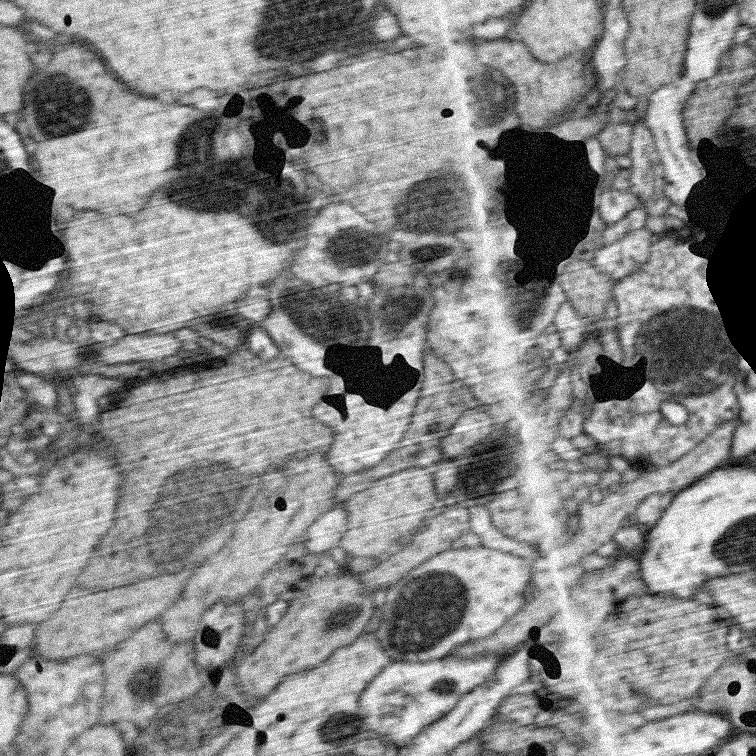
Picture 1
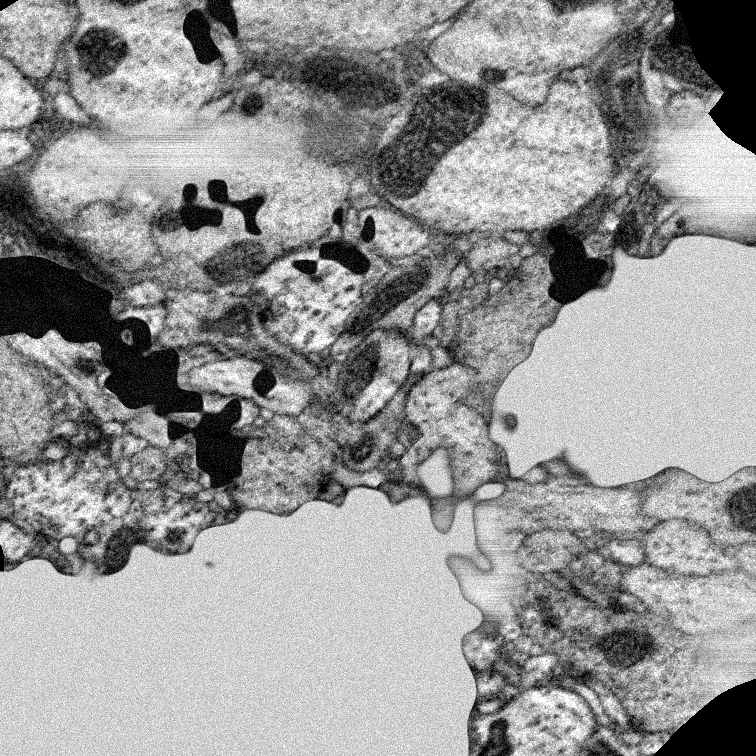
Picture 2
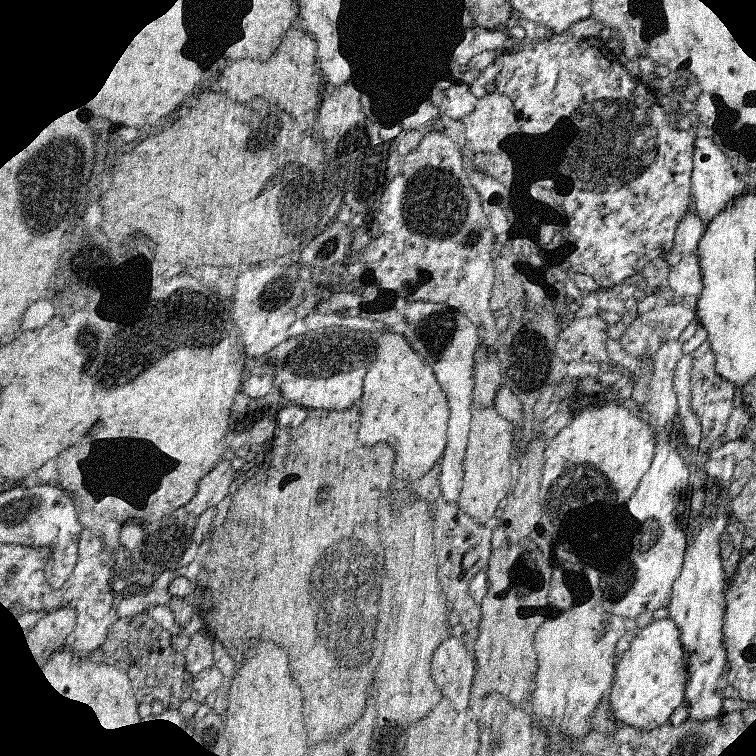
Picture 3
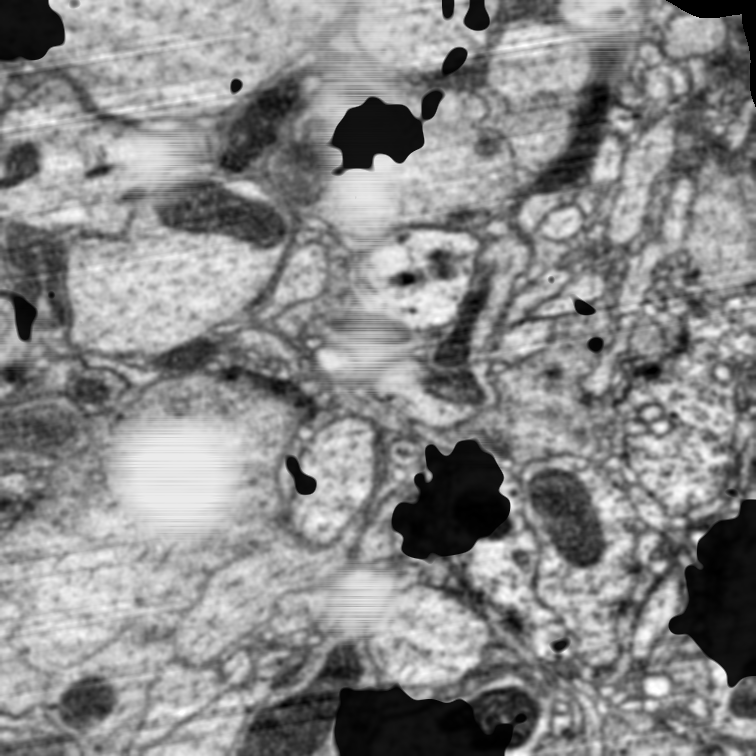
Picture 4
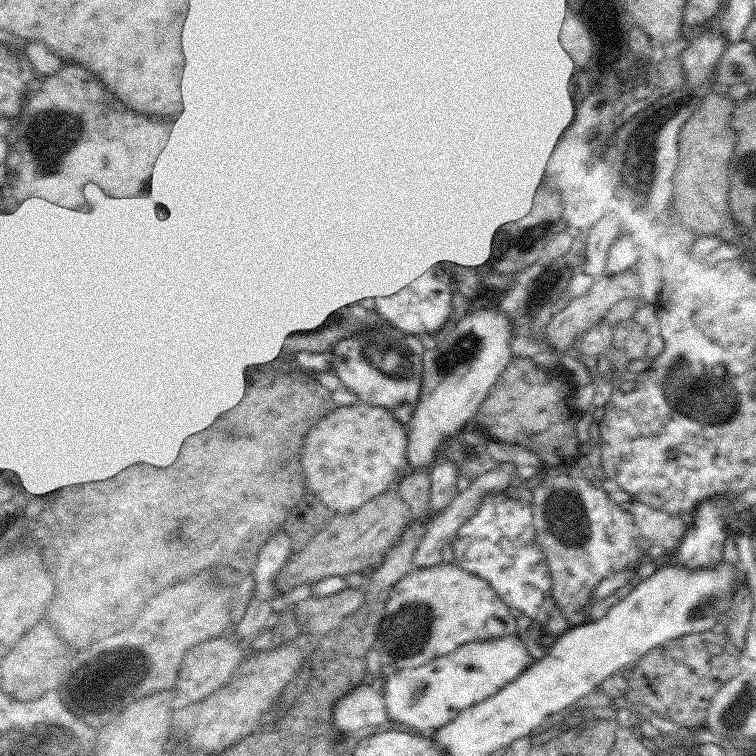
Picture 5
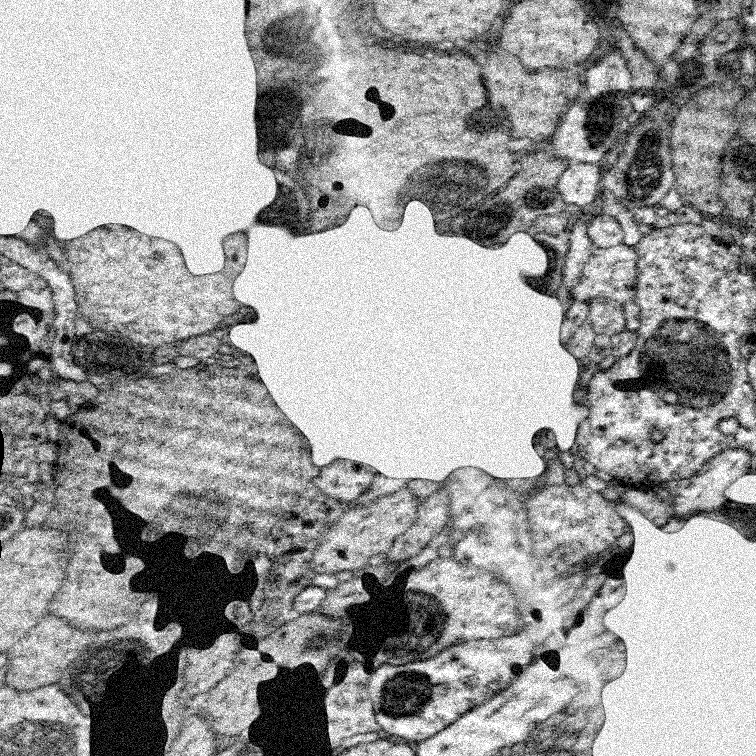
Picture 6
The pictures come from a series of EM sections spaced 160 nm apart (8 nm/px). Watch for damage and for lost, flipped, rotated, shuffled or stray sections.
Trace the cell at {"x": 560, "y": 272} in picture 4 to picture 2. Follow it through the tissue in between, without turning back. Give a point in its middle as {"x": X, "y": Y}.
{"x": 243, "y": 378}

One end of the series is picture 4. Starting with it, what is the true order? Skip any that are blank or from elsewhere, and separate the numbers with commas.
4, 2, 5, 6, 3, 1

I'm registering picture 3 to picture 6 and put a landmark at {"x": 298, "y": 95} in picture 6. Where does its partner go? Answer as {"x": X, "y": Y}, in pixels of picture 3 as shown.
{"x": 96, "y": 238}

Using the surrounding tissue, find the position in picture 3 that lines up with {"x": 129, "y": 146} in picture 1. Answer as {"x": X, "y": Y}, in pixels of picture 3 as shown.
{"x": 43, "y": 373}

